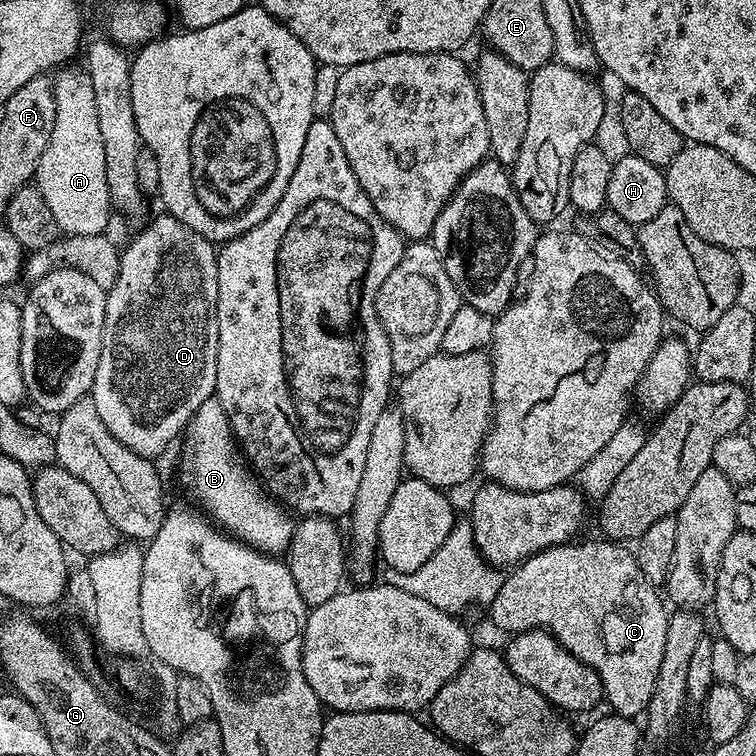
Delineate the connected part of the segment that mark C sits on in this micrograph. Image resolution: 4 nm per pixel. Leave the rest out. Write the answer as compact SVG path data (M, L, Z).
M604 538L599 539L600 540L590 540L582 544L576 544L577 542L559 544L556 547L547 548L536 555L532 555L520 565L515 565L503 577L499 592L488 606L488 611L490 611L490 618L493 624L508 632L507 634L524 632L526 629L538 627L549 631L572 656L577 657L599 674L600 681L604 688L605 701L613 707L611 709L619 716L631 716L636 718L639 717L639 713L641 715L647 709L649 700L653 696L654 684L658 678L659 667L662 666L663 647L666 646L666 626L668 625L669 613L668 609L666 610L664 606L665 601L663 597L661 596L660 598L658 594L659 589L657 585L652 584L650 580L646 578L646 574L643 574L642 568L638 566L635 553L623 543L609 541Z

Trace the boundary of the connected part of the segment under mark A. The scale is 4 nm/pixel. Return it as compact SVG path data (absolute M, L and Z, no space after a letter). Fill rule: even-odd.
M87 71L64 72L55 77L52 89L56 99L56 117L54 130L50 134L50 142L46 150L42 150L42 158L36 167L34 186L46 198L46 206L50 206L50 214L54 214L54 222L61 233L70 236L99 236L108 224L108 215L114 209L110 202L110 190L106 186L106 154L102 151L102 133L98 127L98 109L94 107L94 86L90 86Z

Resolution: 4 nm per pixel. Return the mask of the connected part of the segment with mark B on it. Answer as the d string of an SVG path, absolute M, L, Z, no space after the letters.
M213 398L198 406L192 419L188 421L187 429L182 436L183 440L184 457L180 460L180 480L188 487L189 494L205 508L203 511L207 519L217 529L227 532L231 539L241 540L245 546L257 548L261 554L279 557L280 552L287 553L296 528L294 520L291 520L293 517L289 515L283 504L269 495L264 485L254 475L236 435L232 432L232 422L226 418L226 410L222 410L220 400Z

